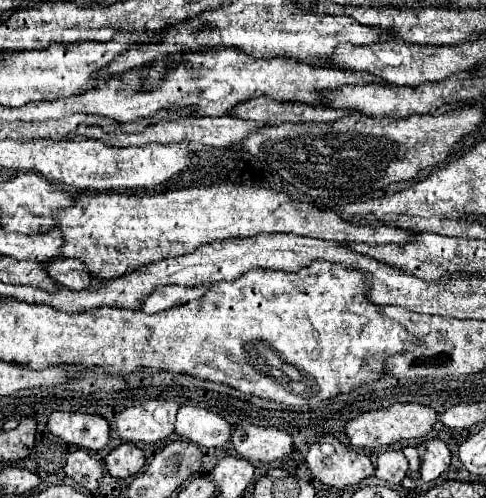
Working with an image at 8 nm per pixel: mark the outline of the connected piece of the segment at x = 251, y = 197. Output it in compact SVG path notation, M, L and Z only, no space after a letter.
M246 185L188 187L154 195L82 195L74 207L56 211L54 219L64 233L64 257L76 257L90 267L98 279L114 279L140 265L180 257L214 241L236 237L256 237L260 233L292 233L328 241L360 241L368 245L410 241L412 231L392 225L350 225L334 211L294 201L286 193Z

